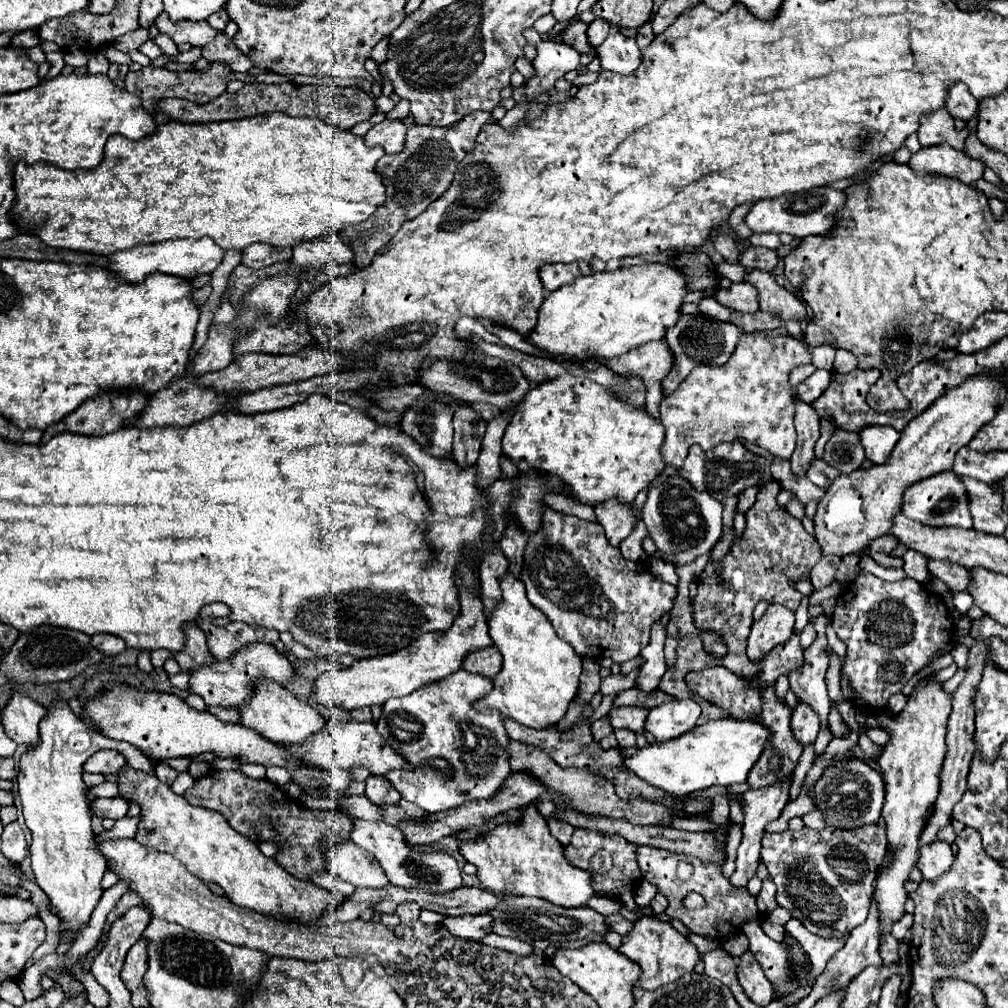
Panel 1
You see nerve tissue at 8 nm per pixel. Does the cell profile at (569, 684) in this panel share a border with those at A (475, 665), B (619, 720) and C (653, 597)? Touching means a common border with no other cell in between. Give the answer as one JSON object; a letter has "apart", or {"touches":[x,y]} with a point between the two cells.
{"A":{"touches":[501,660]},"B":"apart","C":{"touches":[548,619]}}

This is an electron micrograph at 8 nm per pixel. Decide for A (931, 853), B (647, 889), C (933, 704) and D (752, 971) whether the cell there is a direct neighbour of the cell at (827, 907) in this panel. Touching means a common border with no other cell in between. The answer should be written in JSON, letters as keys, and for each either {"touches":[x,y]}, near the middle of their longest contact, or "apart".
{"A":"apart","B":"apart","C":{"touches":[886,836]},"D":"apart"}

